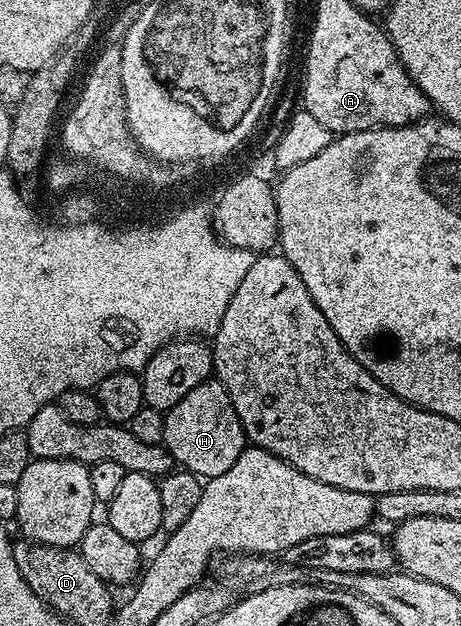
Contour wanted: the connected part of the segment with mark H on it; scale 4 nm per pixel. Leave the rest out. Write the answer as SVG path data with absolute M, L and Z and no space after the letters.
M206 381L195 385L179 405L164 412L163 445L171 453L178 468L190 471L192 475L208 481L227 473L235 461L239 461L247 446L245 430L231 405L227 389L216 381Z

